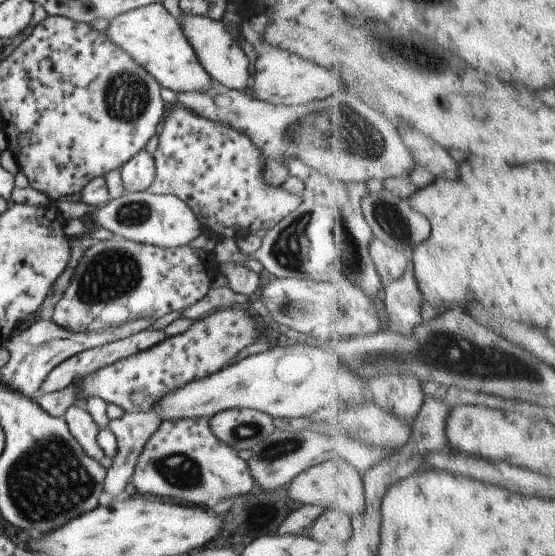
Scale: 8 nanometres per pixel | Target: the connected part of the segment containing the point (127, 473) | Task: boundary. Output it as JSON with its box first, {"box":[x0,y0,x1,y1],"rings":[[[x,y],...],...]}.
{"box":[104,412,162,495],"rings":[[[125,412],[121,418],[110,419],[106,428],[117,438],[118,450],[112,466],[107,470],[104,491],[118,495],[135,471],[137,460],[148,439],[162,422],[157,413]]]}

